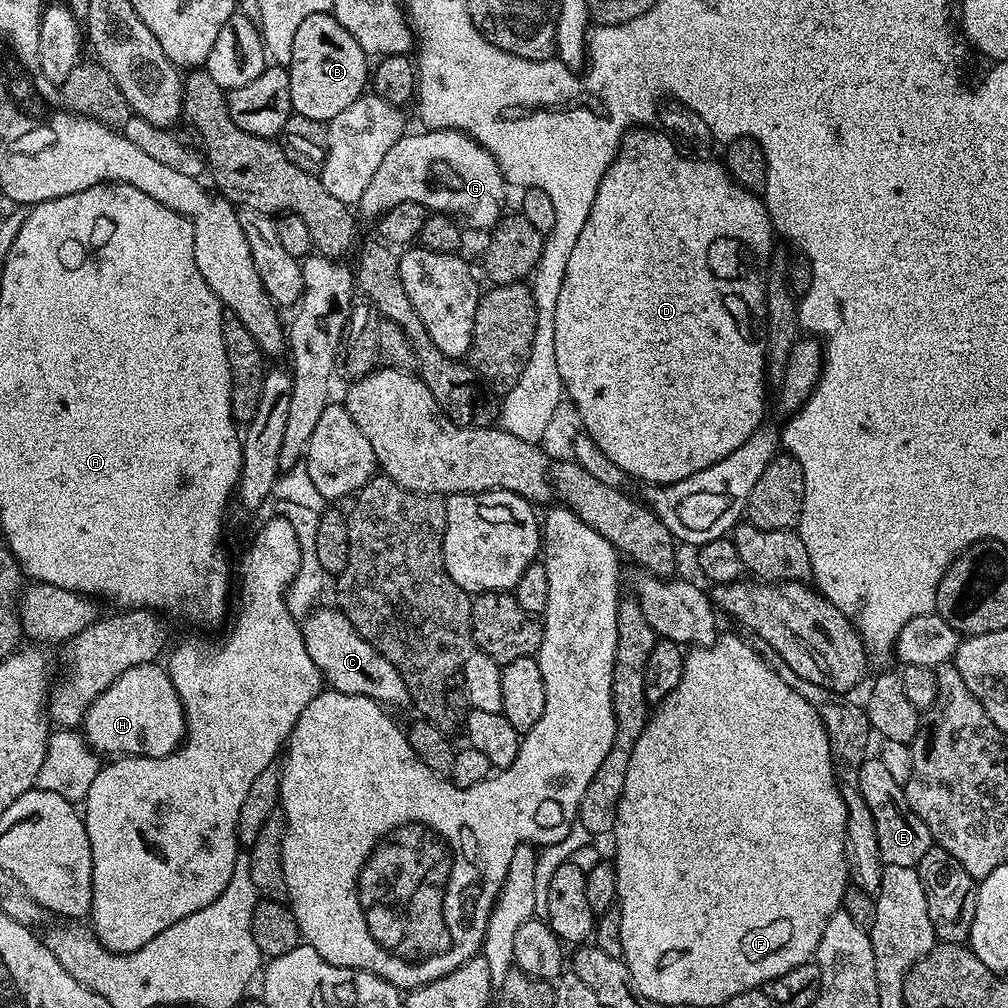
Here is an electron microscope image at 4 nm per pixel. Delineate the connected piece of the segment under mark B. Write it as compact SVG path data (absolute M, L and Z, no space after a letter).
M331 11L310 14L294 33L293 52L286 63L290 78L290 102L295 115L330 121L359 96L370 84L370 56L340 25Z

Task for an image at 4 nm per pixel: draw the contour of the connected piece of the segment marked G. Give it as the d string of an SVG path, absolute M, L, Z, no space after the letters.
M452 128L419 131L413 136L401 136L390 150L386 150L386 158L382 158L384 164L400 164L392 172L402 174L402 186L408 188L406 202L418 202L432 214L443 213L458 218L465 229L495 228L502 219L500 207L504 204L506 189L496 159L465 132L455 132Z

